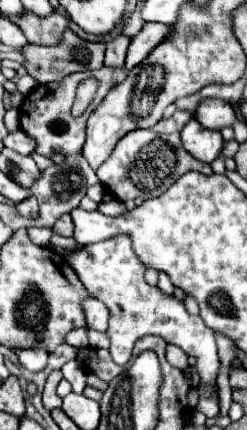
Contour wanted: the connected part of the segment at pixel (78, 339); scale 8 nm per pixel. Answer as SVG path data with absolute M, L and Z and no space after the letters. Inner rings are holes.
M83 327L83 329L73 329L73 331L69 331L69 333L65 335L65 341L63 341L63 343L73 345L73 347L77 347L77 349L85 347L85 345L87 345L87 329Z

